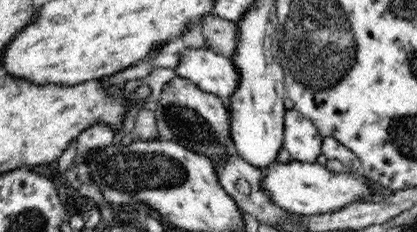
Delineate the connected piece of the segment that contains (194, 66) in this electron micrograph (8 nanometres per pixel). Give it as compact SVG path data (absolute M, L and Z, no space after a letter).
M189 48L179 52L178 65L174 69L178 77L193 82L204 92L228 98L239 83L239 74L231 57L210 49Z

